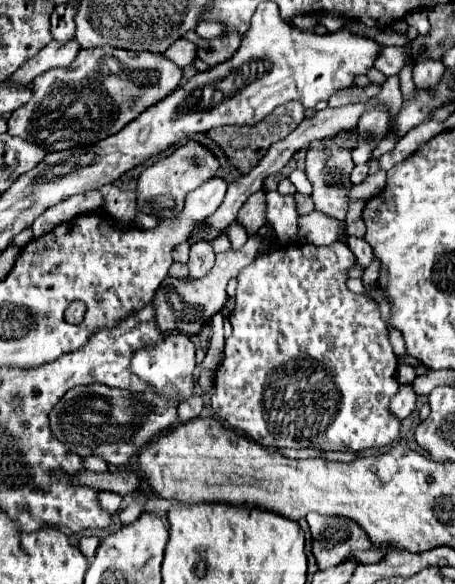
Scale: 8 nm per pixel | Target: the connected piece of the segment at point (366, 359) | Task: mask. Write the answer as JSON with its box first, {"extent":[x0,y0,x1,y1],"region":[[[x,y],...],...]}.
{"extent":[212,243,400,451],"region":[[[332,243],[326,247],[316,245],[288,245],[284,249],[258,255],[252,265],[242,269],[238,275],[238,289],[234,301],[234,311],[230,313],[230,325],[232,335],[224,343],[224,361],[220,363],[214,379],[214,395],[212,395],[212,409],[220,419],[230,423],[236,429],[246,431],[252,439],[256,439],[264,447],[304,447],[304,449],[322,449],[322,451],[366,451],[366,449],[378,449],[390,445],[398,433],[400,433],[400,421],[390,415],[388,403],[398,393],[398,381],[396,381],[396,355],[392,351],[392,345],[388,341],[388,329],[386,323],[380,317],[378,305],[368,299],[366,295],[356,295],[348,291],[348,269],[354,267],[354,255],[344,243]]]}

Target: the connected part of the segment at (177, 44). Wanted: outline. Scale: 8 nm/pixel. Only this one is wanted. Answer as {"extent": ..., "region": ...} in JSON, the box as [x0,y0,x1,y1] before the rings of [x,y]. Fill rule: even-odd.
{"extent":[162,39,197,67],"region":[[[180,39],[175,41],[162,55],[178,66],[185,67],[190,65],[197,56],[197,46],[192,42]]]}

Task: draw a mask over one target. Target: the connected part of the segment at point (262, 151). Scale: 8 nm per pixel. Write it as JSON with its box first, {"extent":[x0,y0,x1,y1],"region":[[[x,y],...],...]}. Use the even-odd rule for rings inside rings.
{"extent":[208,101,304,175],"region":[[[290,101],[290,103],[284,103],[284,105],[276,107],[262,123],[258,123],[254,127],[218,127],[218,129],[210,129],[208,137],[224,151],[226,159],[242,175],[246,175],[246,173],[250,173],[258,165],[258,161],[266,155],[266,151],[270,149],[270,145],[276,143],[276,141],[280,141],[280,139],[284,139],[288,133],[292,133],[300,125],[302,119],[304,119],[304,107],[302,107],[302,103]]]}

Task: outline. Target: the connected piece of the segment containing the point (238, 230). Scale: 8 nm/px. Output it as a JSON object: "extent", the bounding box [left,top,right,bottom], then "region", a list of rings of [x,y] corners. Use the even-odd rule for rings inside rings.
{"extent":[224,223,246,249],"region":[[[232,223],[226,231],[224,231],[228,237],[230,237],[230,241],[232,241],[232,249],[238,249],[238,247],[242,247],[244,243],[246,243],[246,231],[238,225],[238,223]]]}

